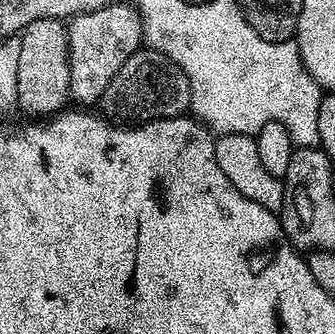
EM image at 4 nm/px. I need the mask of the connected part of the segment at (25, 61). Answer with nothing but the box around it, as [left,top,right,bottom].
[16,19,70,117]

